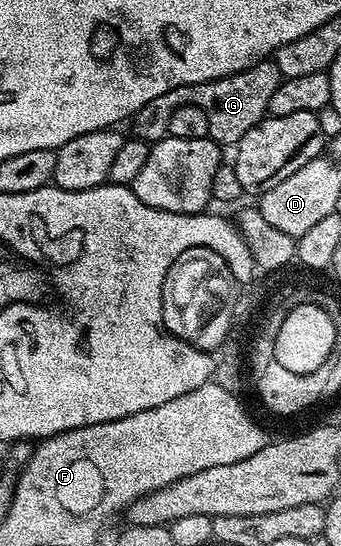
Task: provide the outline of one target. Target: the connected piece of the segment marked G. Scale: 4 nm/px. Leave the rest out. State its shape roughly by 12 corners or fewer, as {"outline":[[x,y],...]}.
{"outline":[[262,61],[209,83],[171,89],[131,120],[138,139],[169,135],[188,103],[208,138],[237,144],[269,115],[283,76]]}

